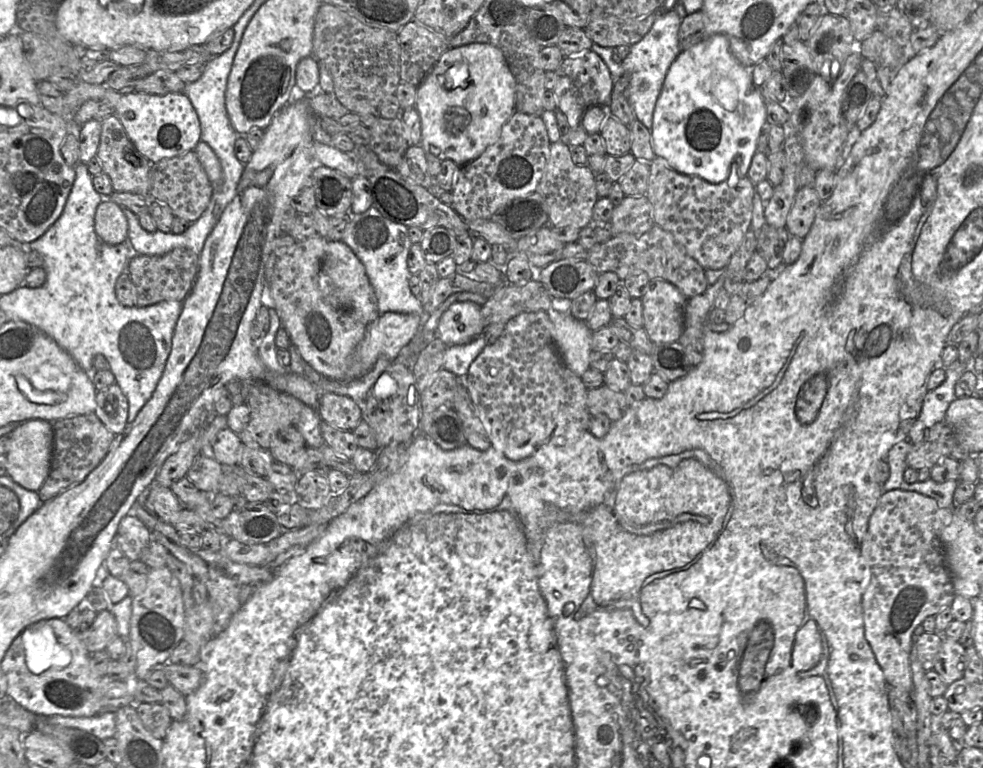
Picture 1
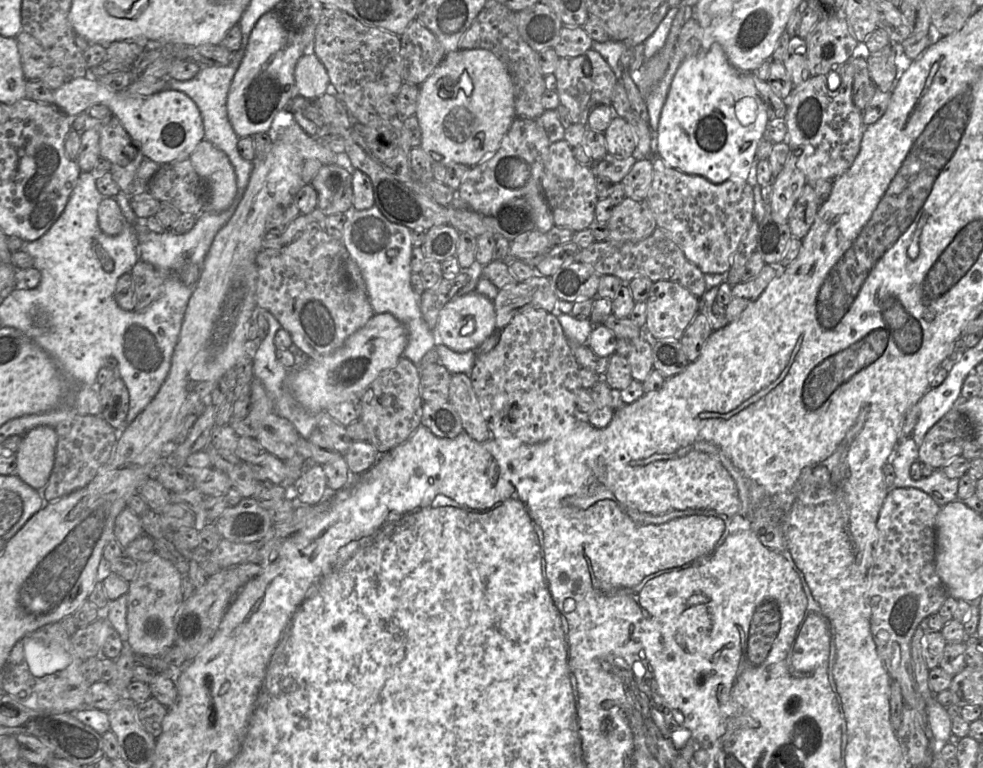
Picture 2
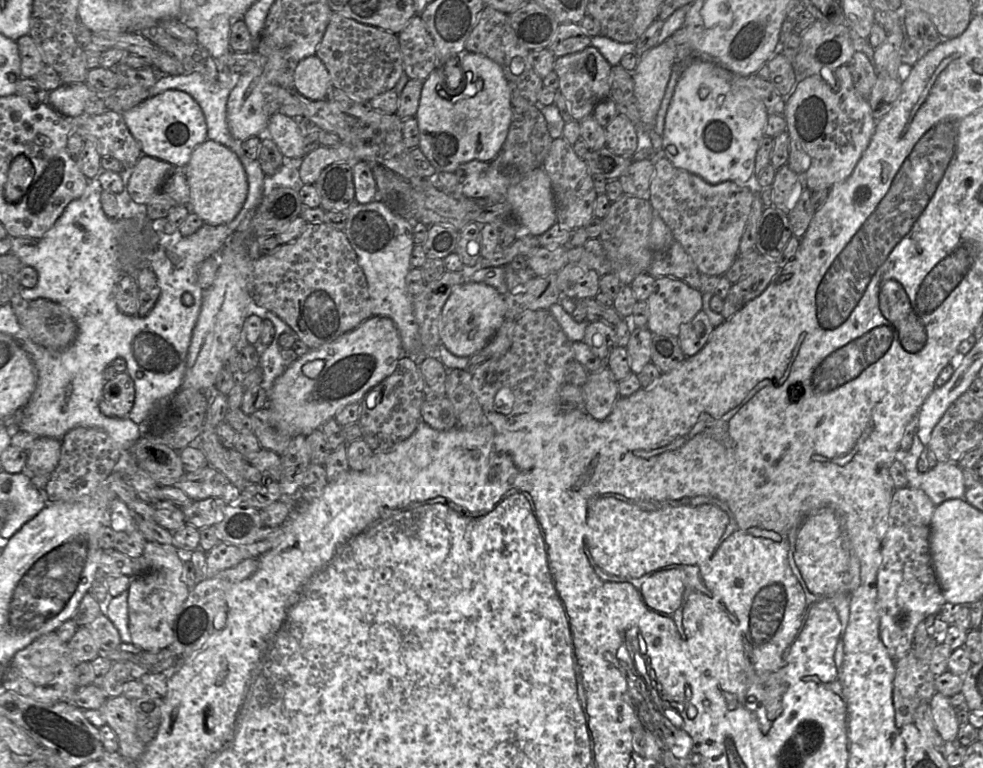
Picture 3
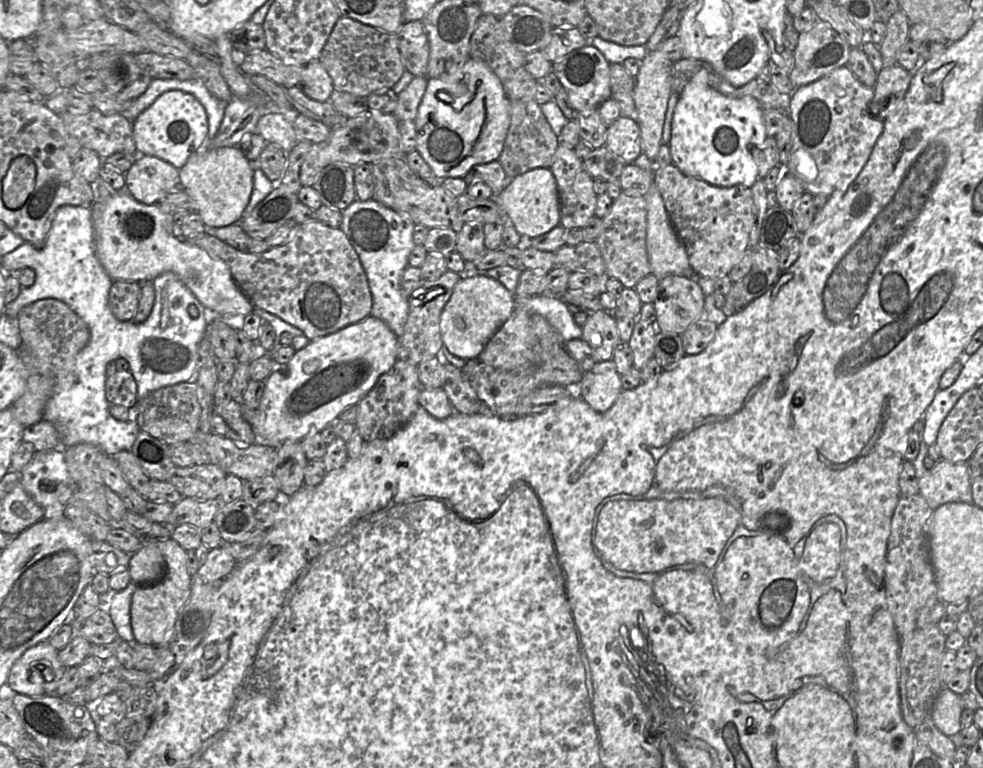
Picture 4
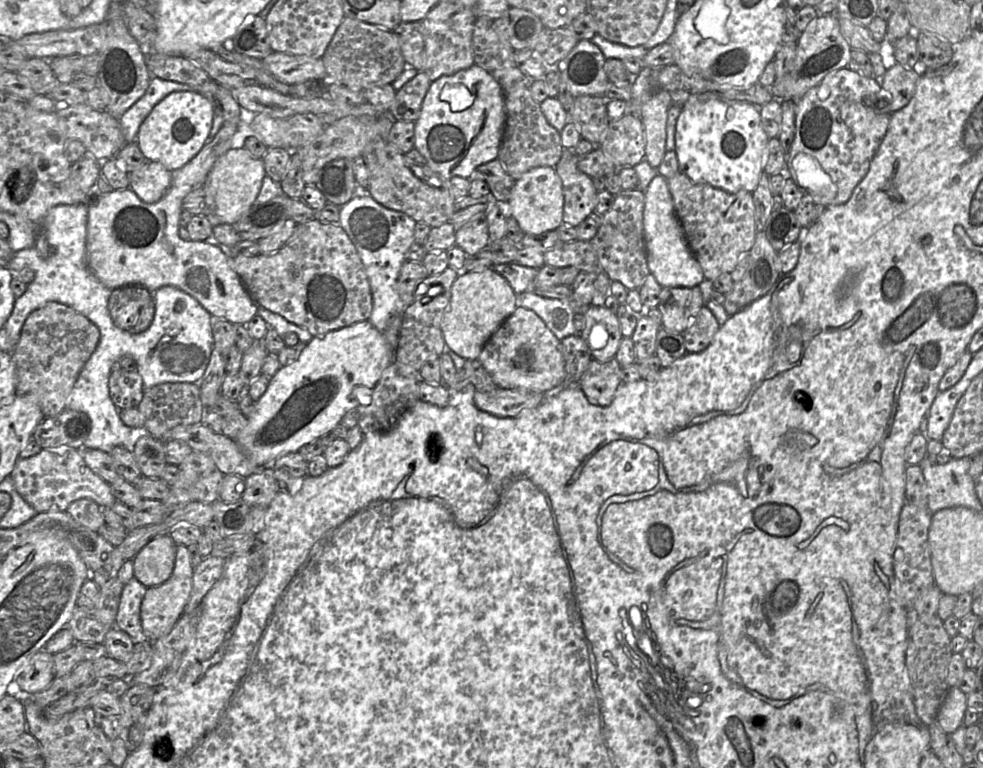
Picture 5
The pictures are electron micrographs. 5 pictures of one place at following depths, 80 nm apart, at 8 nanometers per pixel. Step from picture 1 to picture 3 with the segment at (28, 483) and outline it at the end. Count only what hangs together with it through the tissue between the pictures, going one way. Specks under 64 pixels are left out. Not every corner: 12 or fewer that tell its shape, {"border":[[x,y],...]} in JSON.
{"border":[[38,437],[28,451],[26,471],[51,475],[61,441]]}

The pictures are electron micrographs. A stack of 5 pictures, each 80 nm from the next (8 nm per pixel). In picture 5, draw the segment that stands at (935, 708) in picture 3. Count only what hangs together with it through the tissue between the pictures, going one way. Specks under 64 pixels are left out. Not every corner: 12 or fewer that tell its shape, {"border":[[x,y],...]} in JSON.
{"border":[[949,687],[937,713],[947,734],[963,725],[967,695]]}

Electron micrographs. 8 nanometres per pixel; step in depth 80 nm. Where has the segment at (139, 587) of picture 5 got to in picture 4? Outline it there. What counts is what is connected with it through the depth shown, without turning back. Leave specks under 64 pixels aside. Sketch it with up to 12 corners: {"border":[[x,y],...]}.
{"border":[[137,584],[114,594],[109,615],[118,638],[133,642],[131,600]]}

